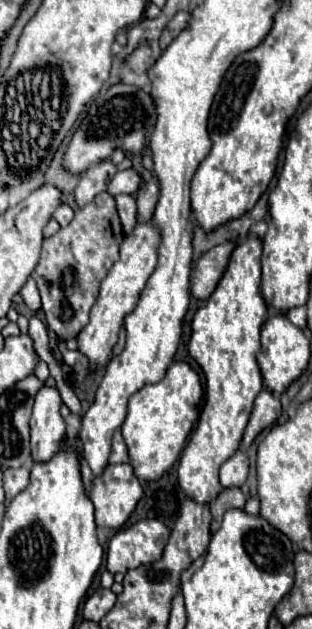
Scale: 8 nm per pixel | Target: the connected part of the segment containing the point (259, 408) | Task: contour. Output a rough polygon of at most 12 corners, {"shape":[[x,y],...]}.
{"shape":[[262,389],[244,431],[246,451],[280,417],[280,397]]}

